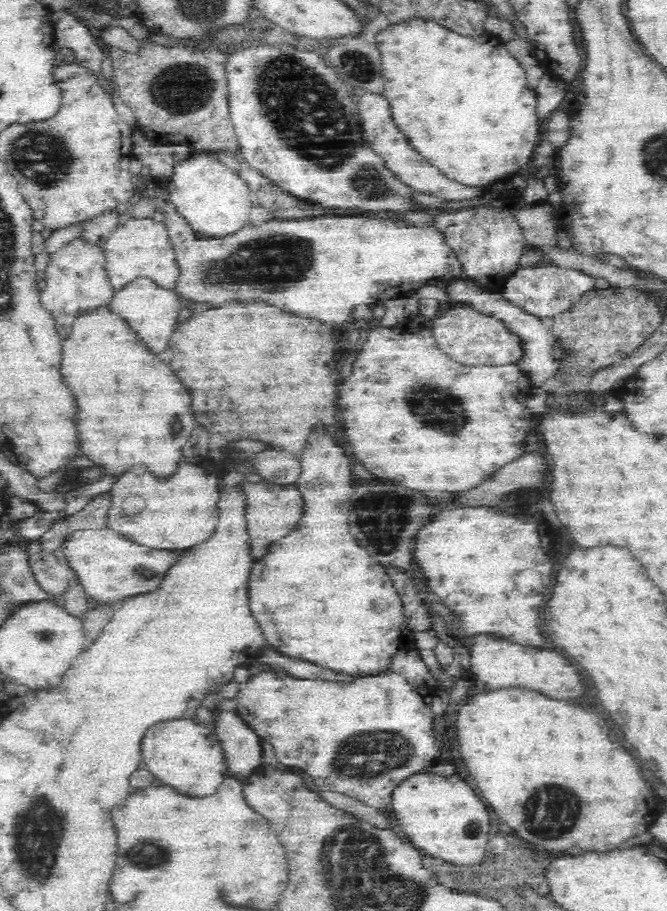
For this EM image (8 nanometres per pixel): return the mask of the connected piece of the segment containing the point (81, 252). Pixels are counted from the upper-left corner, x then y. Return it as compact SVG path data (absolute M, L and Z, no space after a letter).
M84 238L72 240L64 248L50 253L49 263L41 278L40 296L44 308L56 318L56 328L62 338L68 338L78 316L90 314L110 304L114 290L107 279L105 266L106 255L103 248Z

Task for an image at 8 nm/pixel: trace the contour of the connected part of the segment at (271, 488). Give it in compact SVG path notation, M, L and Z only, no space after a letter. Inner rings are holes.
M244 480L237 486L240 486L241 492L244 492L242 494L243 502L245 502L243 519L248 526L248 536L250 536L250 556L252 556L252 562L256 562L268 554L268 546L272 542L280 540L290 528L296 526L303 515L303 500L294 485L280 486L264 481L250 483Z

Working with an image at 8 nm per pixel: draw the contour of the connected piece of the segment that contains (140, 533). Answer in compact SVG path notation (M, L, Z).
M182 457L178 464L176 475L170 478L158 478L144 470L128 472L116 480L110 489L112 498L108 509L107 528L110 528L126 540L133 541L148 548L156 550L179 550L198 546L200 542L206 542L218 523L218 500L220 500L219 478L216 474L204 470L202 466L192 462L190 458Z

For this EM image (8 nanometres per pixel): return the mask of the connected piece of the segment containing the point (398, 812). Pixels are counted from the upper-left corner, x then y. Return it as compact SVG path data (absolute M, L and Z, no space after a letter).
M410 776L391 792L389 810L398 822L396 830L402 830L420 852L442 858L451 866L475 866L483 861L491 830L490 818L484 802L460 776Z

